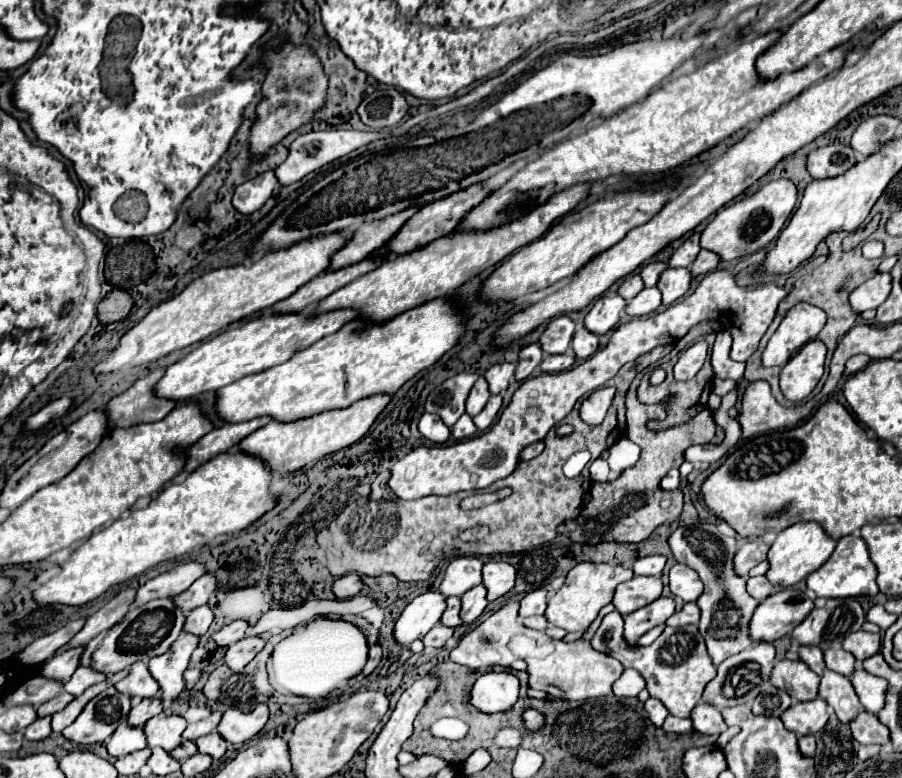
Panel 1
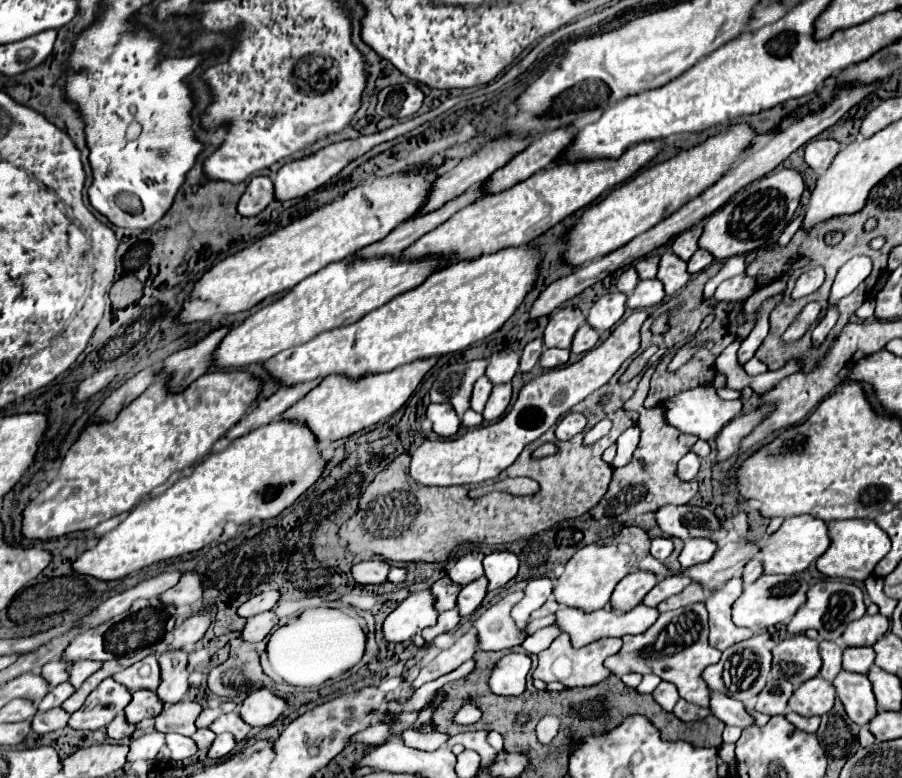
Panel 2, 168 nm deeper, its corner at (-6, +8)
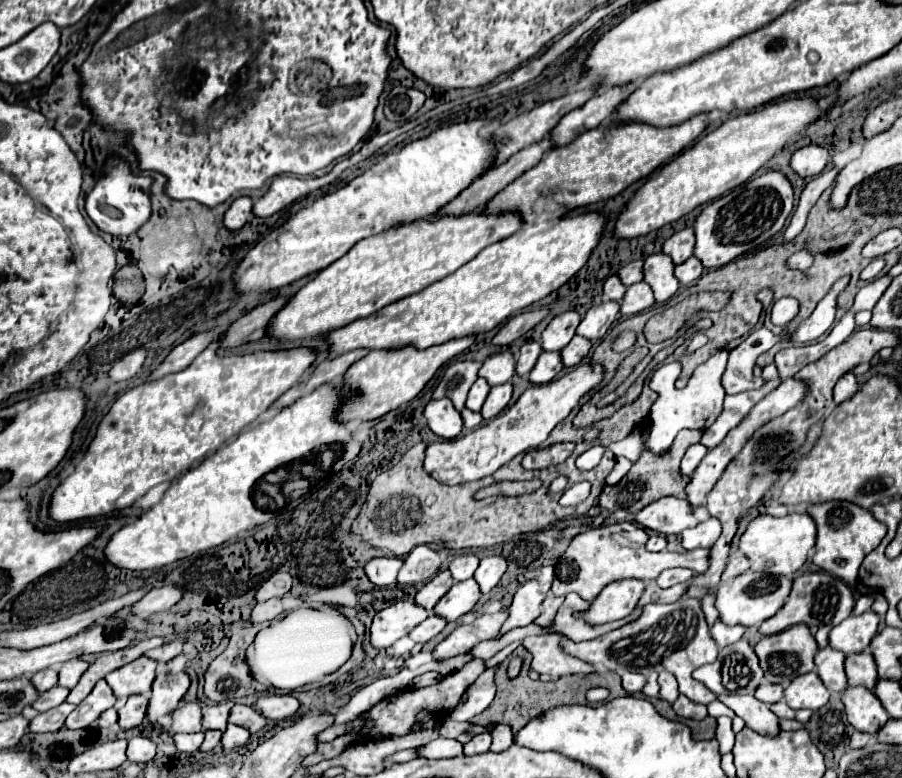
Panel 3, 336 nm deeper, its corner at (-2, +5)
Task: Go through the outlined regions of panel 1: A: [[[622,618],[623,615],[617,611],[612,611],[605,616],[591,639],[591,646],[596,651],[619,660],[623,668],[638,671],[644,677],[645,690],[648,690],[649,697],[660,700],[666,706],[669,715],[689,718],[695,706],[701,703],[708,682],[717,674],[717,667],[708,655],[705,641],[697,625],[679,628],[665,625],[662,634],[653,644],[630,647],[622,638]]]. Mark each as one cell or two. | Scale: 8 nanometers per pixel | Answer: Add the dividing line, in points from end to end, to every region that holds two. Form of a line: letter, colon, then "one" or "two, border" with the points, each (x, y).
A: one

